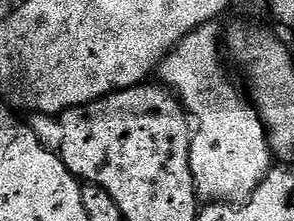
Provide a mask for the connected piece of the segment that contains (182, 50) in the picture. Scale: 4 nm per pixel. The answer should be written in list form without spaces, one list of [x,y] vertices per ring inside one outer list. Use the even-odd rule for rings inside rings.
[[[211,23],[192,30],[158,66],[156,77],[163,86],[176,91],[178,100],[192,118],[190,170],[194,180],[194,192],[199,198],[210,203],[238,203],[254,193],[258,184],[270,172],[272,154],[268,131],[263,127],[257,109],[249,96],[234,86],[233,79],[226,74],[226,69],[222,66],[222,53],[218,50],[218,27]]]

